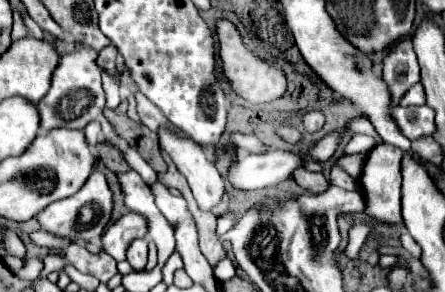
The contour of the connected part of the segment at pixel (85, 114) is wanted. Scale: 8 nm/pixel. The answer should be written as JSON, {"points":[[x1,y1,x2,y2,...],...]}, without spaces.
{"points":[[78,48,78,50,68,52,68,54,64,54,60,58,60,64,58,64,58,68,54,72,54,78,52,78,50,92,38,102,40,126,42,126,42,130,52,130,52,128,84,128,88,122,98,120,102,124,105,140,114,142,122,150,126,162,142,176,142,180,146,184,154,184,156,182,156,172,148,166,148,162,136,150,132,150,124,140,120,140,114,134,114,128,108,124,108,120,102,114,106,96,104,96,102,80,100,80,100,72,102,70,96,64,96,58,98,58,98,52,92,50,92,48]]}

